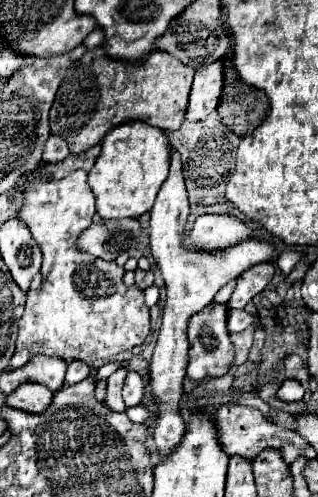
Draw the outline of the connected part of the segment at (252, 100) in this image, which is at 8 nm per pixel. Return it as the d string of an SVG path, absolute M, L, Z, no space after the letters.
M226 62L226 92L220 98L218 104L218 114L222 118L222 122L238 136L248 136L252 134L260 122L264 120L266 112L268 112L268 98L262 90L248 86L242 92L238 90L238 74L234 72L234 68L230 66L230 62Z

